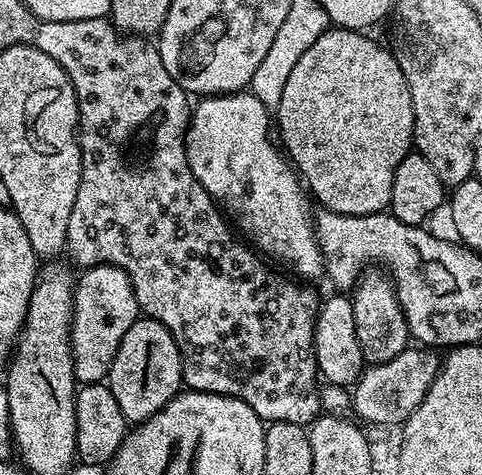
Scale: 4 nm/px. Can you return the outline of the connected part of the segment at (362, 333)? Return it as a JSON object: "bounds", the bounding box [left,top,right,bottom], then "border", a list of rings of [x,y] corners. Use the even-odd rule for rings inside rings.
{"bounds":[352,273,411,366],"border":[[[367,273],[358,279],[358,285],[352,291],[356,332],[360,340],[360,352],[363,363],[371,366],[384,364],[400,356],[411,345],[408,320],[402,311],[398,291],[385,273]],[[370,274],[370,275],[369,275]]]}

